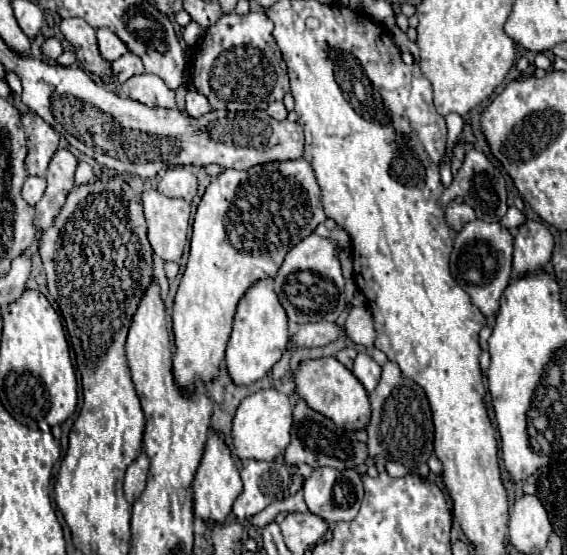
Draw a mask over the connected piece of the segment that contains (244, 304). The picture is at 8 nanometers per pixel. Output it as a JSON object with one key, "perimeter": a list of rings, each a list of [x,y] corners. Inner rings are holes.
{"perimeter":[[[271,279],[257,281],[239,301],[233,333],[227,343],[227,373],[235,385],[251,385],[265,377],[271,367],[281,359],[287,349],[289,331],[287,331],[287,315],[279,305],[279,297],[273,291]]]}

